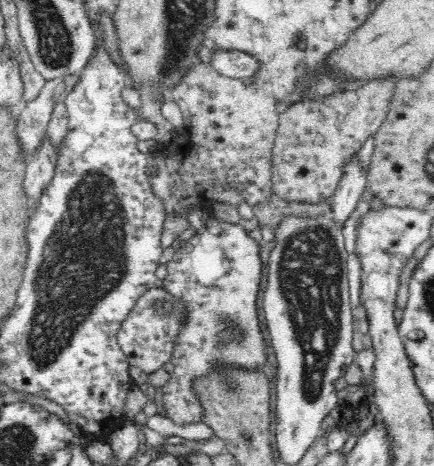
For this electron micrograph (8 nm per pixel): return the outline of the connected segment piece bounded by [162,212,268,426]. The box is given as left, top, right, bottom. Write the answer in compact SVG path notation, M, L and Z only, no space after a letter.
M210 212L206 230L188 240L176 252L174 260L168 262L166 270L168 276L162 280L162 286L188 304L186 324L178 334L172 354L172 380L162 388L162 400L168 418L172 418L178 426L200 424L202 408L194 396L192 384L196 378L210 374L214 368L214 364L208 364L210 360L240 364L246 366L244 370L266 364L268 354L256 310L262 282L260 244L256 244L256 240L250 238L242 226L216 220Z

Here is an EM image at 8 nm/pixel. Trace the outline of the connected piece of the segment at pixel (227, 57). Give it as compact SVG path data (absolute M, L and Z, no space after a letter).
M214 50L212 54L212 62L214 70L222 76L228 78L252 78L254 72L258 70L258 62L256 58L252 58L246 52L224 52L224 50Z

